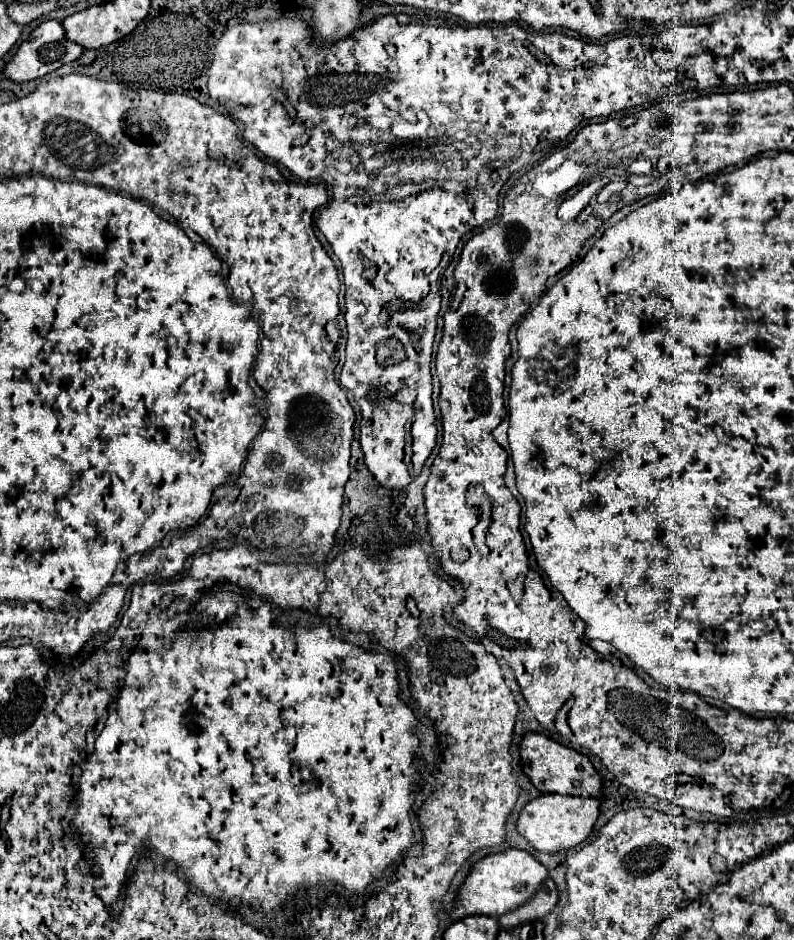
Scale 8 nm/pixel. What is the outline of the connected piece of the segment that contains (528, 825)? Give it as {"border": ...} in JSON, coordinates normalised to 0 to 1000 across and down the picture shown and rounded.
{"border":[[[686,845],[686,847],[669,851],[656,862],[651,883],[656,889],[661,889],[669,896],[669,900],[674,904],[689,906],[689,909],[702,909],[702,906],[717,904],[717,902],[737,896],[744,889],[752,870],[754,870],[754,851],[747,847],[732,849],[732,847]]]}

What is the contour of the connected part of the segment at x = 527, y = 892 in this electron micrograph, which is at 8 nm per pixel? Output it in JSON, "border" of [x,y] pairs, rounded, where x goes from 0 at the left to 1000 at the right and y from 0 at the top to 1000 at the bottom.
{"border":[[[636,904],[628,909],[618,909],[611,911],[608,915],[603,915],[591,934],[586,936],[586,940],[578,947],[578,957],[576,964],[571,968],[571,977],[586,977],[586,974],[596,974],[596,972],[608,972],[608,974],[621,974],[628,977],[636,970],[649,968],[651,964],[666,960],[666,955],[671,955],[681,940],[691,934],[691,928],[684,919],[679,919],[666,906],[661,904]]]}

